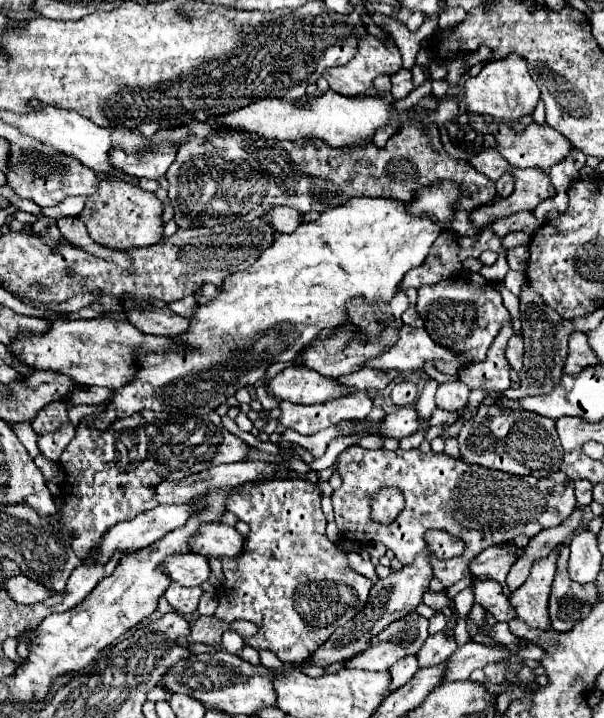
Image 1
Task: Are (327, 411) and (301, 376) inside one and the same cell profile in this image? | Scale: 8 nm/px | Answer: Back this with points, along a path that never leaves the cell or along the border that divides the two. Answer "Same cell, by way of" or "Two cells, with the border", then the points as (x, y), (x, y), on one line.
Two cells, with the border (280, 401), (299, 405), (318, 405), (322, 404), (322, 402), (337, 400), (338, 398), (355, 394), (356, 392)

